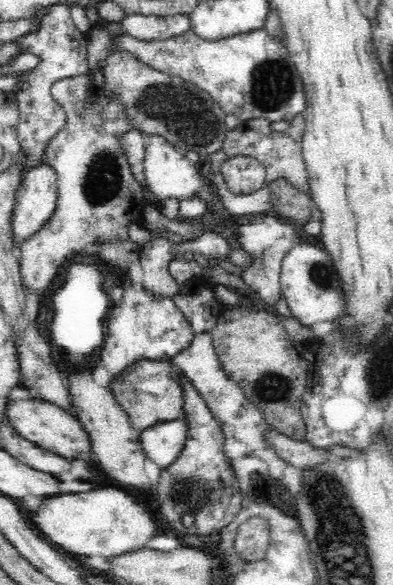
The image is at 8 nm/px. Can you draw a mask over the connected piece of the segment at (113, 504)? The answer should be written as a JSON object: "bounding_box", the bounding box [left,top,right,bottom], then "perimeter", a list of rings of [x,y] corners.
{"bounding_box":[26,487,158,558],"perimeter":[[[116,487],[96,488],[88,492],[58,494],[47,500],[36,511],[26,511],[31,527],[49,543],[57,544],[66,552],[80,558],[102,557],[116,558],[122,554],[133,553],[146,548],[150,537],[158,533],[158,521],[150,513],[146,499],[138,499],[132,491]]]}

